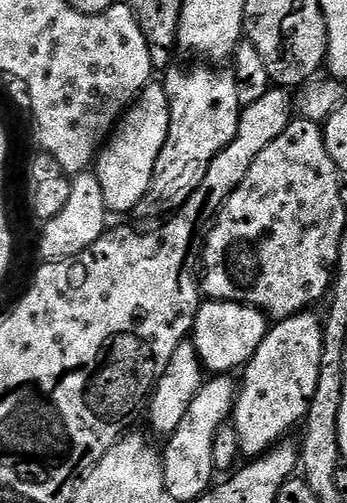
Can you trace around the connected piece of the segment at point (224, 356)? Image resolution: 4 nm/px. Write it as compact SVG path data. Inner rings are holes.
M204 301L201 302L196 314L196 324L192 327L190 336L191 342L196 344L196 352L200 355L200 361L204 364L205 372L208 373L232 373L235 369L243 368L249 363L258 349L262 345L264 334L270 326L269 316L265 315L257 307L250 307L246 303L229 303L227 301Z

